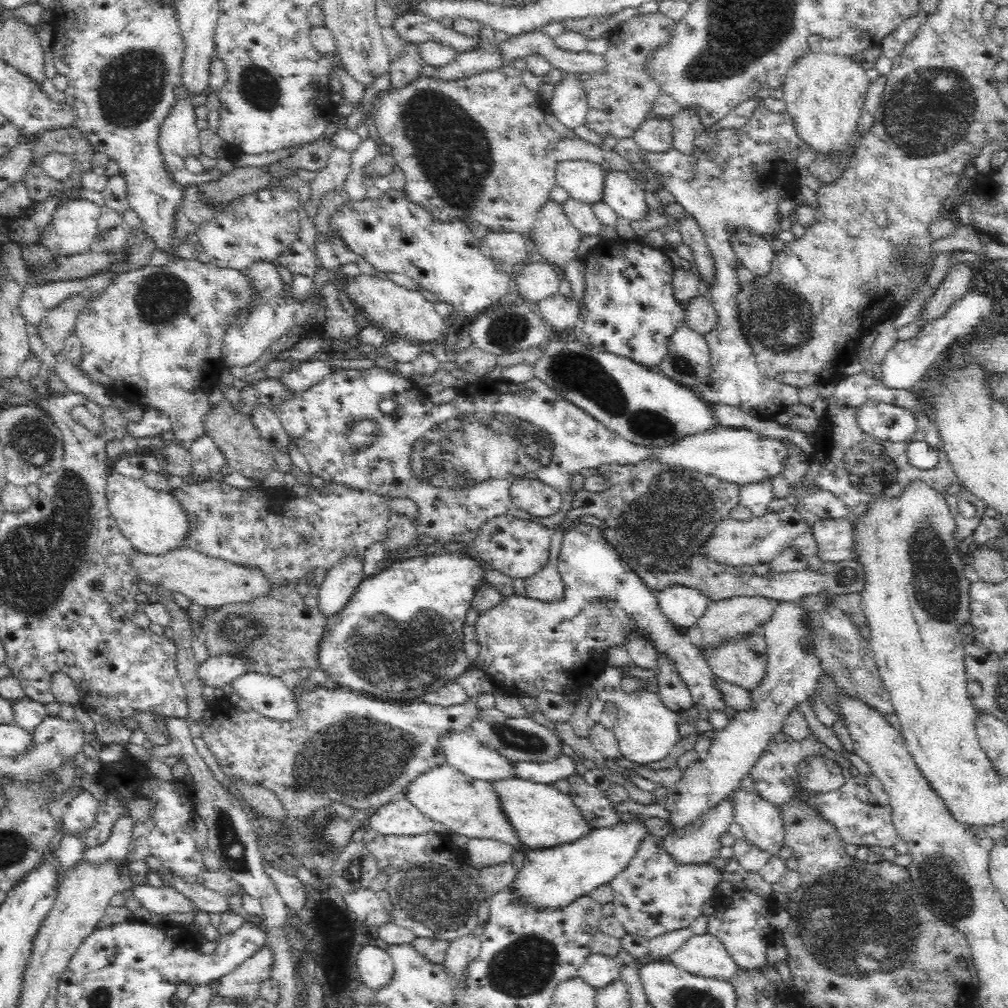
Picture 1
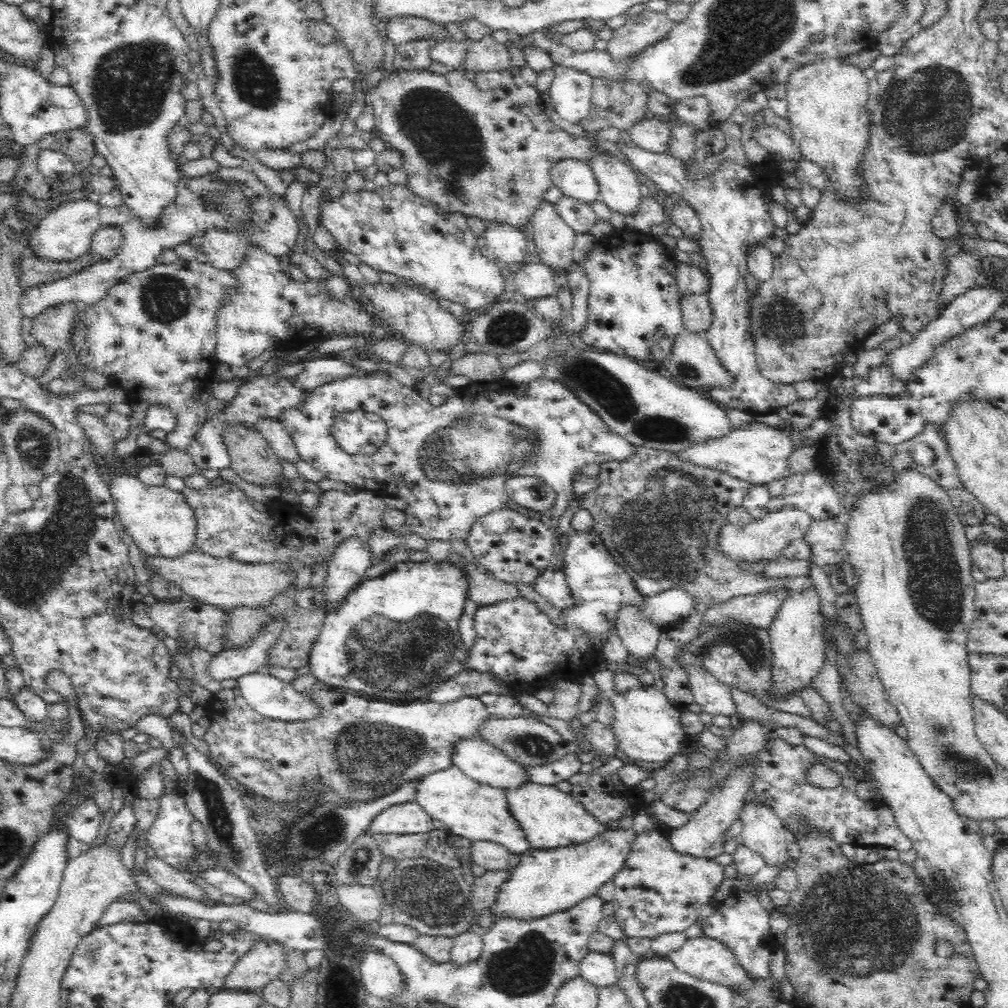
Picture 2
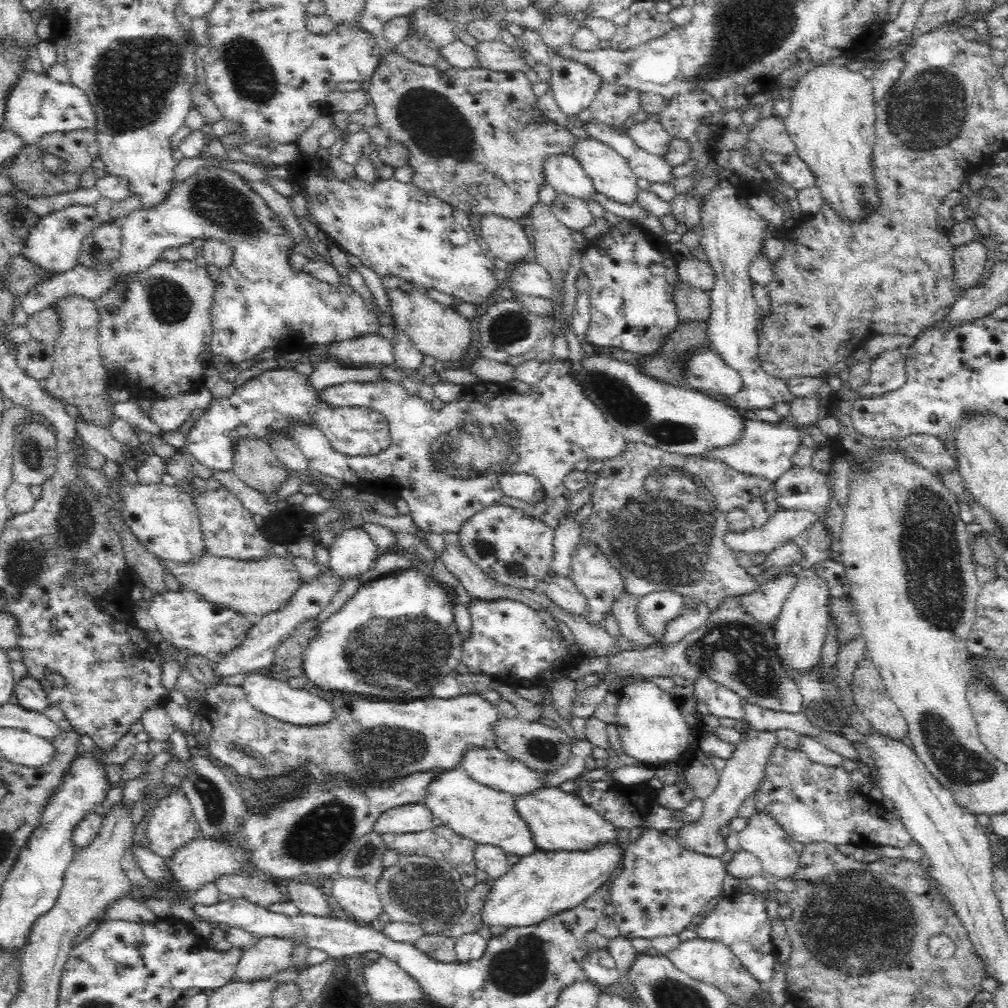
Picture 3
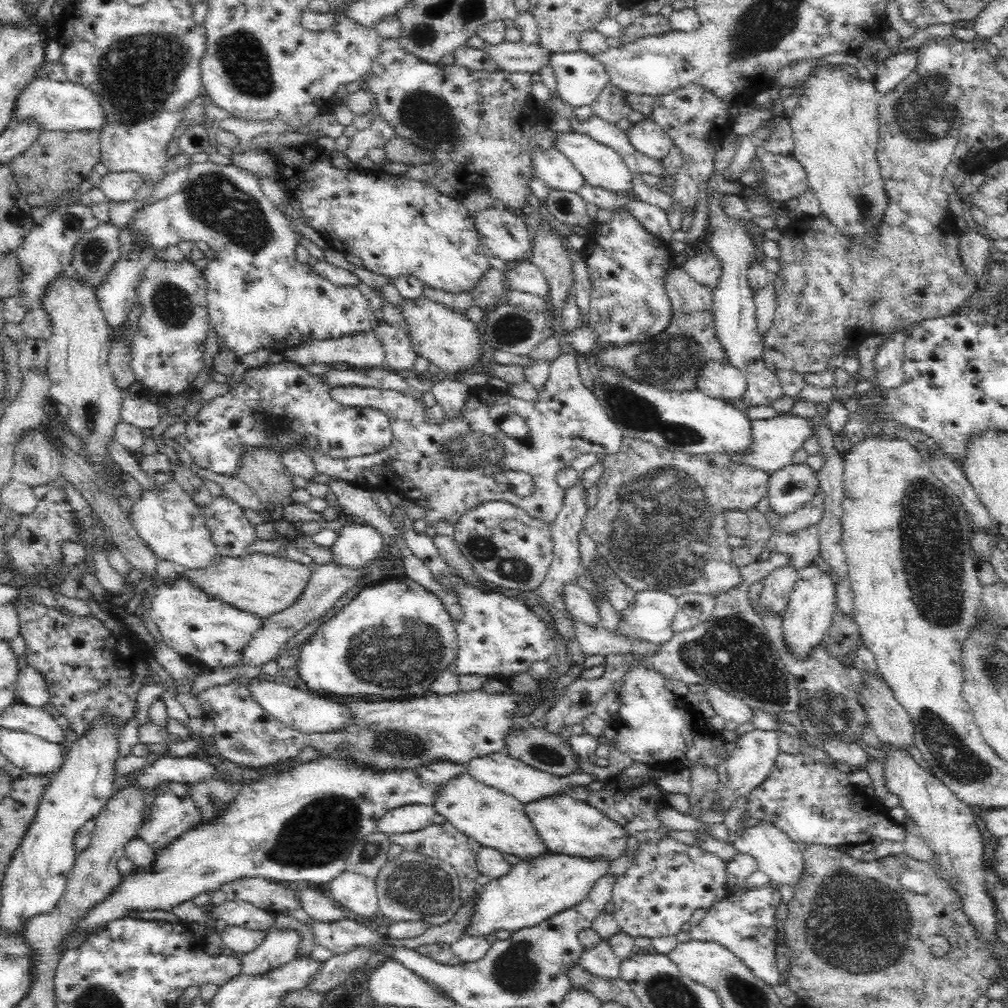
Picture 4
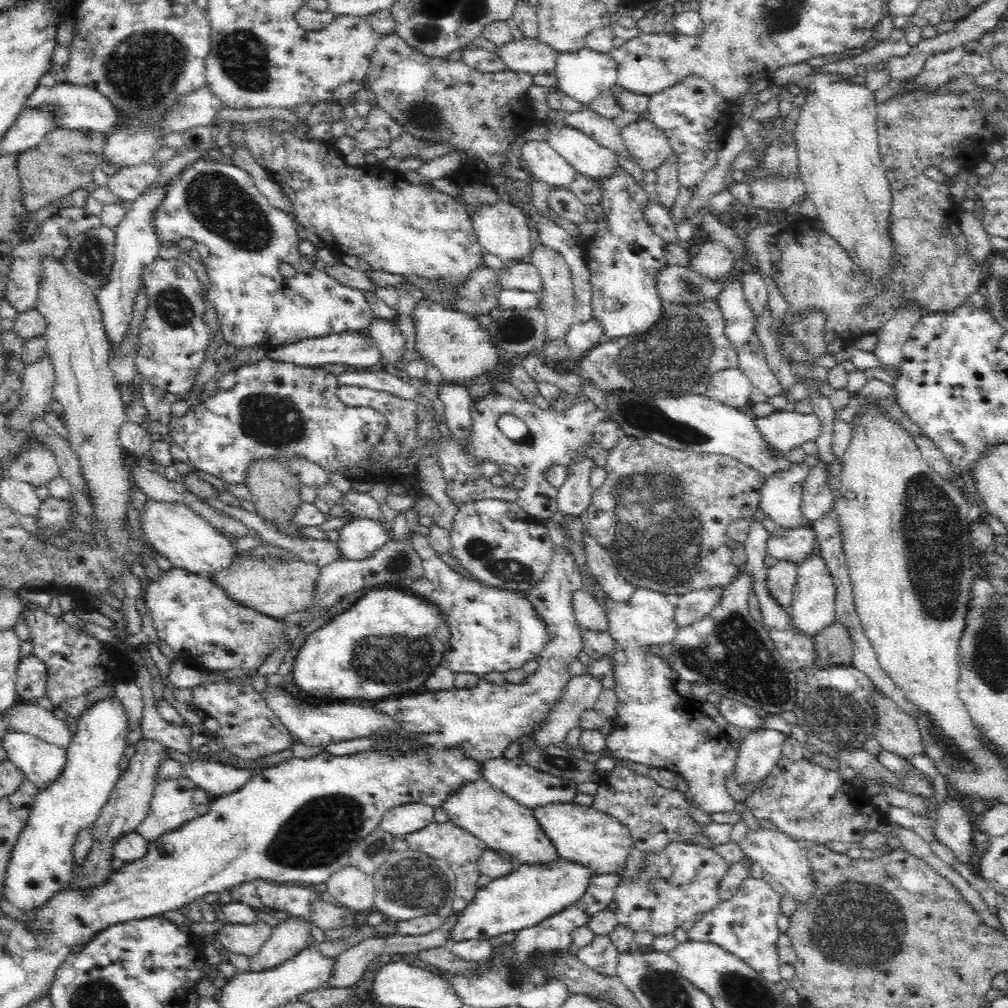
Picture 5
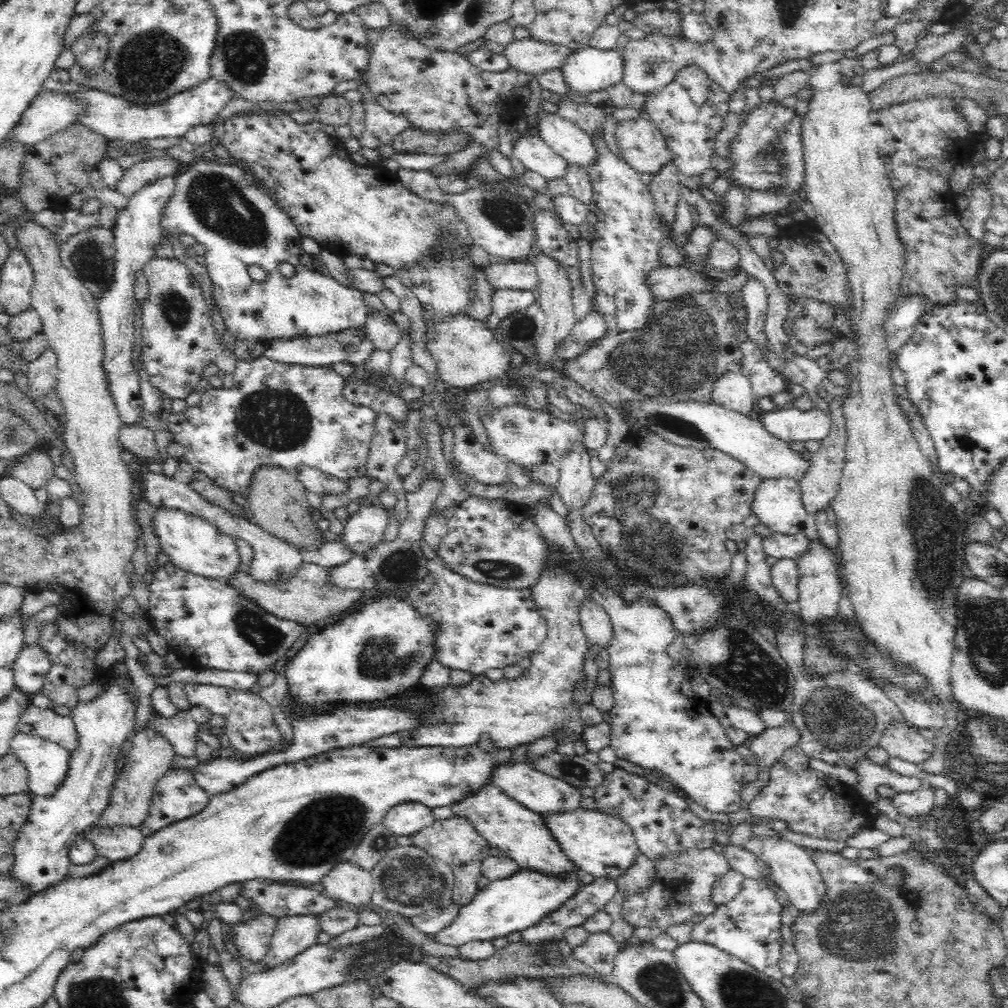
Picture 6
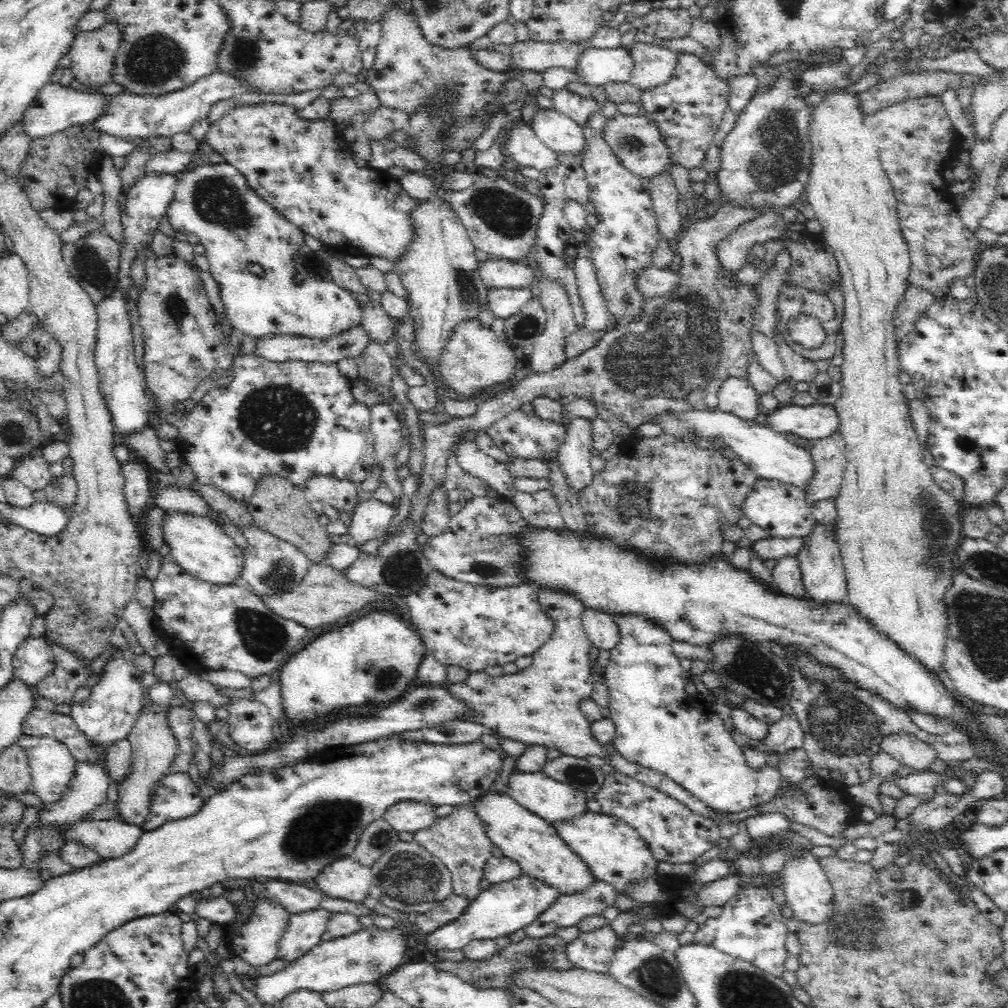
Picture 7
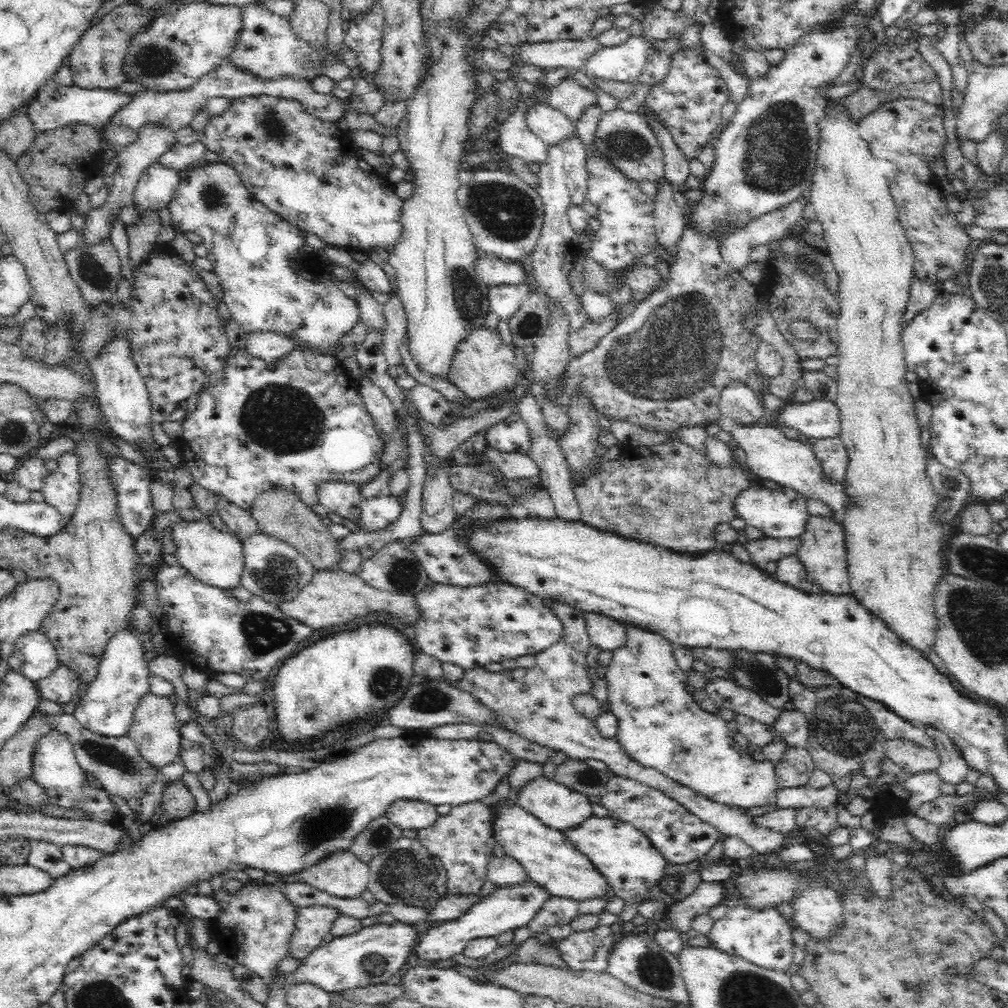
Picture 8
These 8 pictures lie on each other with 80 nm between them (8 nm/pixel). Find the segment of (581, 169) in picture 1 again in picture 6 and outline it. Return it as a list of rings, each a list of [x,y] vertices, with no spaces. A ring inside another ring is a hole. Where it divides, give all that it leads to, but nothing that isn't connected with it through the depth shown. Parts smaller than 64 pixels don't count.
[[[522,136],[514,144],[513,156],[524,164],[526,170],[538,173],[546,182],[563,180],[569,165],[553,152],[538,136]]]

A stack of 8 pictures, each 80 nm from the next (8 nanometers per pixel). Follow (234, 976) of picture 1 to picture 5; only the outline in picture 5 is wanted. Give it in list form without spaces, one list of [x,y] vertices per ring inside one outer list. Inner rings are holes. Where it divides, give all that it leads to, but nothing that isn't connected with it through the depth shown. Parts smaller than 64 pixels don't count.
[[[304,917],[280,921],[273,927],[261,949],[248,957],[250,972],[262,972],[280,966],[304,950],[310,938],[310,923]]]

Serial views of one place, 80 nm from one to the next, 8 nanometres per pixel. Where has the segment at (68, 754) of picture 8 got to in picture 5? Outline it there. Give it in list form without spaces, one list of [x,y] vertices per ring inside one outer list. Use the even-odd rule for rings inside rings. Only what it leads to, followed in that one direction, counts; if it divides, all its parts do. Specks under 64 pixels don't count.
[[[6,732],[2,736],[3,752],[7,754],[7,760],[11,762],[26,779],[30,779],[34,786],[43,789],[48,786],[61,772],[66,762],[66,749],[60,746],[47,744],[36,736],[23,734],[22,732]]]

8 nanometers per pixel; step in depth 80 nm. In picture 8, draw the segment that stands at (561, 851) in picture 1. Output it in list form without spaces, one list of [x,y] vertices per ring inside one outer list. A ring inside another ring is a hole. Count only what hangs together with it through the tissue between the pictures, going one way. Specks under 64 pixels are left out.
[[[532,880],[518,882],[512,886],[497,886],[491,893],[482,895],[460,918],[440,922],[428,928],[424,934],[418,936],[418,941],[413,947],[414,952],[421,960],[436,962],[452,958],[462,953],[468,942],[476,938],[495,938],[504,932],[527,927],[550,897],[548,889],[540,887]]]

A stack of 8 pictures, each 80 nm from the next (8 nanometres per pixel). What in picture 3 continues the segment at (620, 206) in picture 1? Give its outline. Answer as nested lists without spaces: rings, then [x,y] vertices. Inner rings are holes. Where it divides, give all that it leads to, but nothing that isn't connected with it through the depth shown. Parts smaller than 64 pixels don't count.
[[[588,138],[576,146],[573,158],[582,164],[598,195],[622,206],[632,206],[637,202],[638,178],[618,152]]]

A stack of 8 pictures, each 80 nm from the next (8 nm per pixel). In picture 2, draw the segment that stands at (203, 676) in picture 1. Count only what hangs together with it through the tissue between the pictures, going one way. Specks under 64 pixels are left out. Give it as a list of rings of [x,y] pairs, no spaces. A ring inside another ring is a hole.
[[[271,623],[257,639],[242,648],[226,649],[212,657],[208,664],[208,676],[216,682],[239,679],[253,674],[266,664],[266,653],[271,652],[271,644],[282,632],[282,623]]]

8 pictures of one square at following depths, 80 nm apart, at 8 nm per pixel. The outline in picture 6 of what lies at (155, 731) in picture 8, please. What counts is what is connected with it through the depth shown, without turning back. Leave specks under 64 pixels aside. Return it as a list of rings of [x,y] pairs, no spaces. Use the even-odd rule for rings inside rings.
[[[141,728],[130,739],[133,742],[131,752],[125,758],[122,772],[114,781],[108,806],[95,822],[95,827],[100,830],[112,831],[115,827],[124,826],[139,827],[148,818],[156,782],[170,770],[170,762],[175,756],[170,743],[158,737],[158,734],[154,734],[150,729]]]

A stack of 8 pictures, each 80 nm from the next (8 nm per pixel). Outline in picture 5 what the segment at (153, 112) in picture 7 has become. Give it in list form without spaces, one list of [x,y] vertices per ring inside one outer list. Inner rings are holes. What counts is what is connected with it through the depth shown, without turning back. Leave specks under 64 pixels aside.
[[[38,83],[23,104],[23,112],[54,109],[58,113],[58,120],[56,120],[58,129],[68,131],[90,130],[105,135],[116,124],[120,124],[118,113],[110,107],[109,102],[103,98],[102,94],[87,86],[74,85],[74,83],[57,83],[54,86],[44,86],[44,84]],[[205,84],[202,88],[178,100],[178,105],[169,111],[165,119],[165,132],[184,134],[194,126],[208,126],[215,119],[218,111],[224,108],[221,102],[210,92]]]

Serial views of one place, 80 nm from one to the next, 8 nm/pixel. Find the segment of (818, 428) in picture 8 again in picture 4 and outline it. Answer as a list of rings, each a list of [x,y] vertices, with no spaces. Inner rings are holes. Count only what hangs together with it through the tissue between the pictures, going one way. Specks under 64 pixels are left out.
[[[792,414],[778,415],[770,419],[756,419],[750,421],[751,439],[742,453],[728,454],[729,459],[738,466],[761,470],[769,477],[792,464],[794,453],[802,448],[802,444],[812,436],[813,421],[804,420]]]

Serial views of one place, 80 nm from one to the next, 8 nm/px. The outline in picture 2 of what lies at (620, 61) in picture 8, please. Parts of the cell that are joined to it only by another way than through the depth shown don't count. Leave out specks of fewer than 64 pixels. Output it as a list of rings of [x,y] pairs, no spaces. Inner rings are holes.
[[[554,66],[554,78],[546,91],[556,114],[570,124],[586,119],[591,103],[591,77],[577,70]]]

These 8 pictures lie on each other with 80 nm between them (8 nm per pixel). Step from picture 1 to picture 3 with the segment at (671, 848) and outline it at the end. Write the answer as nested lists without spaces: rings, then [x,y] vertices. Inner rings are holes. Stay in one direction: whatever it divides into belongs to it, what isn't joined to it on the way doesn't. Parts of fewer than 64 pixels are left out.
[[[751,730],[751,734],[735,746],[732,757],[726,759],[726,765],[720,771],[721,775],[714,792],[702,800],[704,804],[702,816],[696,821],[683,822],[676,835],[672,836],[680,848],[710,857],[720,857],[727,852],[720,830],[724,826],[730,826],[730,820],[738,816],[742,802],[757,789],[763,777],[763,768],[766,766],[769,751],[776,743],[774,732]]]

